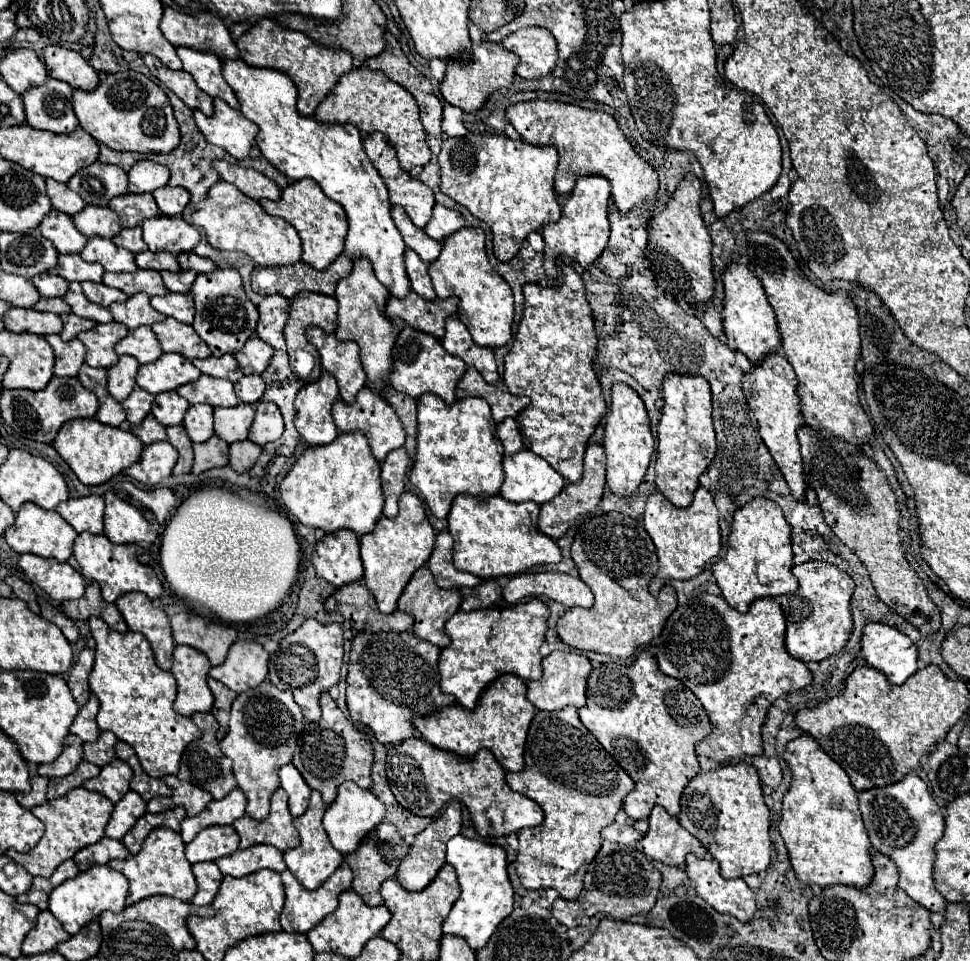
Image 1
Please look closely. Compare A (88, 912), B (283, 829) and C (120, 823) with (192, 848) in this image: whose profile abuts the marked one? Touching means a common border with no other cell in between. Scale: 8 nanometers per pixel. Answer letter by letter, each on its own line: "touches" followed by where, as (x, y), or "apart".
A: apart
B: touches (237, 835)
C: apart

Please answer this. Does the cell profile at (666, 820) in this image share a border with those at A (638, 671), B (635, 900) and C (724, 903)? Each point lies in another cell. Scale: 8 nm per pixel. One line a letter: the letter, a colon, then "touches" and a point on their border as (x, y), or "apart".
A: touches (664, 808)
B: touches (644, 854)
C: touches (695, 855)

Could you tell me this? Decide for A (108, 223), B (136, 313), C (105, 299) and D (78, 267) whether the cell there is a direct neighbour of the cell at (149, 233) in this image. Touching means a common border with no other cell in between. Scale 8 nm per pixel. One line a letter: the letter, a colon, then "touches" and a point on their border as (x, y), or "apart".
A: apart
B: apart
C: apart
D: apart

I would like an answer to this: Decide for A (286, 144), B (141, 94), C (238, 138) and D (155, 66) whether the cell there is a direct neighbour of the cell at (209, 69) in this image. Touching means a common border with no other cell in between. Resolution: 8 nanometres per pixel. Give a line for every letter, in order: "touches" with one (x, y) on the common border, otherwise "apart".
A: touches (230, 85)
B: apart
C: touches (227, 103)
D: touches (197, 84)

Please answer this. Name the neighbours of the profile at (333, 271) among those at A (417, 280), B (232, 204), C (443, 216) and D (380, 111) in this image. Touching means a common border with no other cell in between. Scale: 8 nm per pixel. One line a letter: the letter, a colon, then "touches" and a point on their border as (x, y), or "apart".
A: apart
B: touches (278, 265)
C: apart
D: apart

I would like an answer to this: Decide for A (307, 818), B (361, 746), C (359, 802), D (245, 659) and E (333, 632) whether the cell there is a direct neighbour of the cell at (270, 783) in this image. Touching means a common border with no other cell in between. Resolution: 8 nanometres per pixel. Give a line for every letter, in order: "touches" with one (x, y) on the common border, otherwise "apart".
A: apart
B: touches (297, 741)
C: apart
D: touches (252, 687)
E: touches (291, 695)

